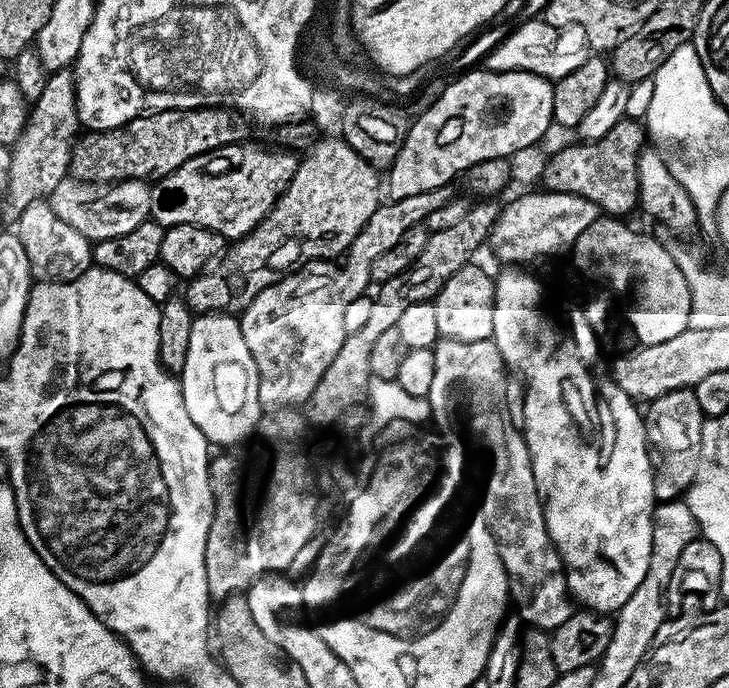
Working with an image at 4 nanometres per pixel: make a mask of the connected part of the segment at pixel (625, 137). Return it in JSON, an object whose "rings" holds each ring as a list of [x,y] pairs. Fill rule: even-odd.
{"rings":[[[625,118],[606,134],[606,138],[573,142],[547,157],[540,180],[550,192],[574,194],[594,202],[612,218],[624,218],[627,212],[637,211],[640,203],[638,190],[638,158],[646,144],[646,132],[639,119]]]}

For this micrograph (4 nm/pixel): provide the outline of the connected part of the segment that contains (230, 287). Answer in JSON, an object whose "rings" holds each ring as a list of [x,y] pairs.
{"rings":[[[339,135],[318,140],[307,149],[308,157],[297,163],[294,178],[264,221],[235,241],[213,272],[205,271],[187,281],[186,299],[193,313],[243,313],[266,286],[278,283],[283,276],[317,260],[347,253],[370,214],[382,203],[382,176]]]}

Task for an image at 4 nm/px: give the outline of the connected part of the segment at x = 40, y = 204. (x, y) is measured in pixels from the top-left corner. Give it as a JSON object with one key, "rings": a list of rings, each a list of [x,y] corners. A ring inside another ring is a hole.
{"rings":[[[36,200],[26,206],[18,221],[18,235],[28,255],[29,265],[40,272],[45,272],[52,282],[76,280],[93,267],[92,244],[82,234],[58,218],[48,200]]]}

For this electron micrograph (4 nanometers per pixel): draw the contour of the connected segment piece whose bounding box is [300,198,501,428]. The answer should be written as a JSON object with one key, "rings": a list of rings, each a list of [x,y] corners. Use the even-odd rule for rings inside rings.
{"rings":[[[484,198],[479,202],[473,203],[466,210],[466,214],[462,214],[462,218],[458,218],[458,222],[452,223],[445,228],[436,228],[429,235],[426,246],[422,246],[422,254],[418,254],[418,258],[414,258],[414,262],[406,270],[402,270],[402,274],[394,274],[394,278],[383,281],[379,285],[380,288],[376,292],[376,296],[371,297],[372,305],[370,306],[370,315],[366,317],[366,322],[353,332],[347,333],[342,342],[342,346],[338,350],[338,354],[334,354],[334,358],[330,358],[330,364],[326,366],[326,370],[318,382],[314,386],[314,390],[310,390],[306,403],[301,409],[301,416],[305,423],[312,428],[321,428],[324,421],[335,413],[342,410],[347,413],[350,406],[356,400],[356,391],[365,383],[364,376],[368,372],[368,359],[370,358],[370,349],[374,347],[374,341],[377,340],[378,334],[383,334],[385,330],[396,327],[399,316],[405,312],[406,306],[410,306],[414,302],[431,302],[435,300],[437,294],[442,290],[442,286],[446,286],[446,282],[450,278],[454,278],[454,274],[458,274],[458,270],[462,270],[462,266],[473,263],[476,251],[480,247],[485,247],[488,235],[492,233],[492,227],[498,217],[500,217],[501,205],[495,199]]]}

